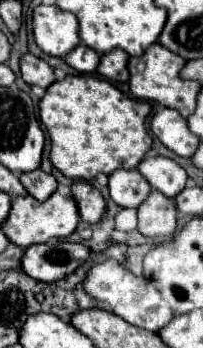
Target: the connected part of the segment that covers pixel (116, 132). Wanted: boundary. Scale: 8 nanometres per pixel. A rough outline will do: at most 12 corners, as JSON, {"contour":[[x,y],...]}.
{"contour":[[68,75],[40,101],[52,165],[72,179],[136,169],[152,105]]}

